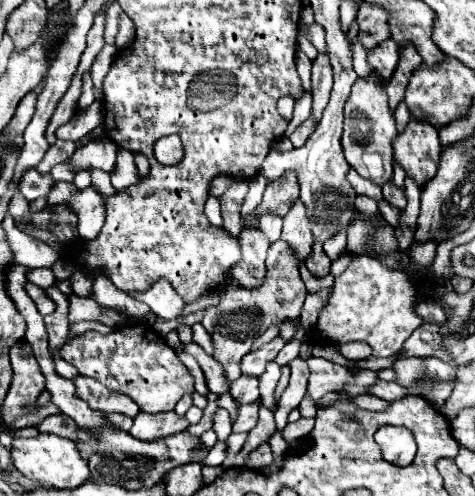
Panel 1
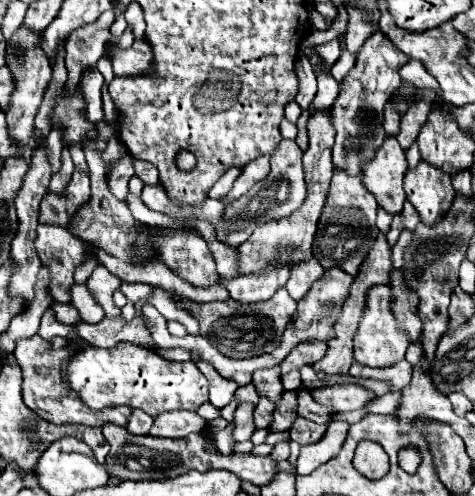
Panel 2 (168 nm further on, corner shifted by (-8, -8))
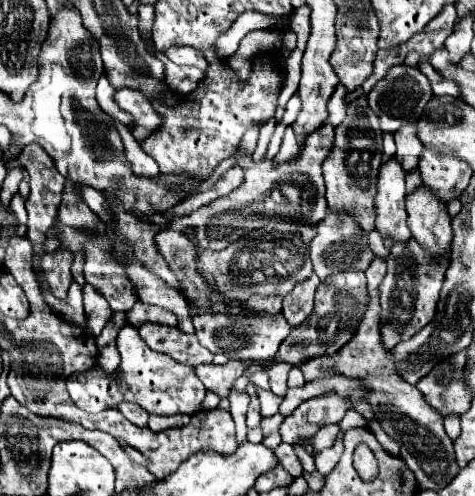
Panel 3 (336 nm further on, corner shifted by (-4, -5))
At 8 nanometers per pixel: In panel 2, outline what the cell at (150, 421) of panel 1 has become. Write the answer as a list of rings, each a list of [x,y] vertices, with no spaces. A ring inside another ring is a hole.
[[[164,412],[154,418],[154,426],[150,430],[152,436],[168,436],[168,438],[184,438],[192,432],[202,432],[206,420],[196,412]]]

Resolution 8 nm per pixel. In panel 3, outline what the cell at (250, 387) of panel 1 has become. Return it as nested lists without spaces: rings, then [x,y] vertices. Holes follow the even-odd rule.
[[[274,363],[266,371],[270,375],[270,387],[276,395],[286,395],[286,381],[288,381],[288,371],[292,367],[288,363]]]

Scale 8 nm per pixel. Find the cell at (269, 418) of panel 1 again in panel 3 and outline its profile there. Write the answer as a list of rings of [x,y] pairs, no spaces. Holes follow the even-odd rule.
[[[280,443],[278,449],[274,449],[274,451],[276,451],[276,457],[280,459],[280,465],[282,465],[292,477],[302,477],[302,463],[300,463],[300,459],[298,459],[298,455],[296,455],[296,451],[294,451],[292,445]]]

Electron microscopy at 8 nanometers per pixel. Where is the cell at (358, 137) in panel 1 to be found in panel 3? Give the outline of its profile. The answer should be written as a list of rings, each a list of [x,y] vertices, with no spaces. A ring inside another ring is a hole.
[[[390,159],[380,167],[378,193],[376,193],[376,229],[382,237],[390,237],[394,243],[410,239],[406,225],[406,171],[398,161]]]

